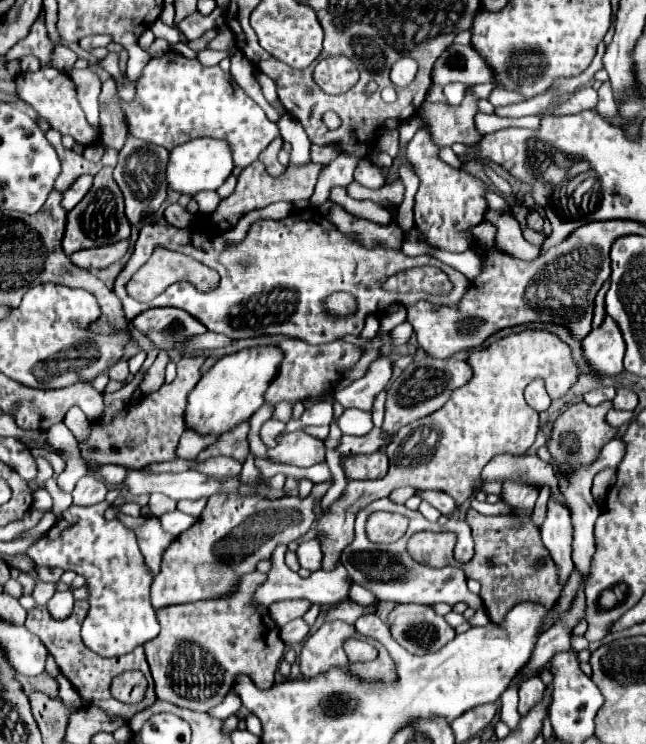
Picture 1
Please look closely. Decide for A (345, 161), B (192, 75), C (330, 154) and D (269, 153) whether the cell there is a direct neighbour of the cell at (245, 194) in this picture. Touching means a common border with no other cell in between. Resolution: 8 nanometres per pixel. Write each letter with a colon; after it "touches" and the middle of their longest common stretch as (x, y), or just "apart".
A: touches (316, 182)
B: touches (250, 164)
C: touches (317, 162)
D: touches (268, 172)

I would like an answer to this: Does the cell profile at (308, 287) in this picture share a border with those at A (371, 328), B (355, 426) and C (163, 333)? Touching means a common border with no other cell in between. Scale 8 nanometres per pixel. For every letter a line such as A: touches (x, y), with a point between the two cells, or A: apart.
A: touches (365, 320)
B: apart
C: touches (178, 309)

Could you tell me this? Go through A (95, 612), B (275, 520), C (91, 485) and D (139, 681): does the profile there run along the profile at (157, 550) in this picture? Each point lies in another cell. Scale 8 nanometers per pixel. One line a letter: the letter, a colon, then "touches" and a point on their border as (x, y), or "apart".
A: touches (141, 554)
B: touches (162, 556)
C: apart
D: apart

